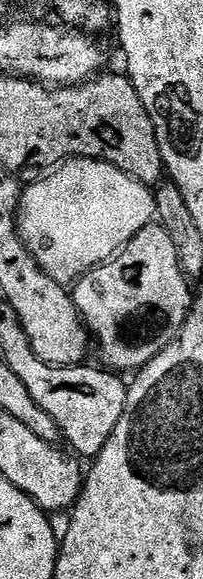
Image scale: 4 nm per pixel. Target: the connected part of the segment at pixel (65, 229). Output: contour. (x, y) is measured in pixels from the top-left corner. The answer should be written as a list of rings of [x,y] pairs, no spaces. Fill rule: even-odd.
[[[65,160],[45,176],[48,176],[45,180],[36,180],[21,191],[18,223],[20,237],[31,250],[40,269],[59,284],[75,285],[84,273],[112,259],[141,230],[153,223],[157,215],[153,189],[105,160]]]

